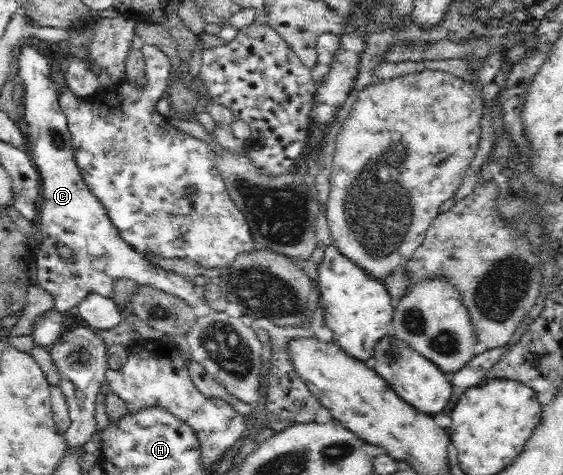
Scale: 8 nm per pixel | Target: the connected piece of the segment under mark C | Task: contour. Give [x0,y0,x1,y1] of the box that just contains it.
[16,37,207,313]

